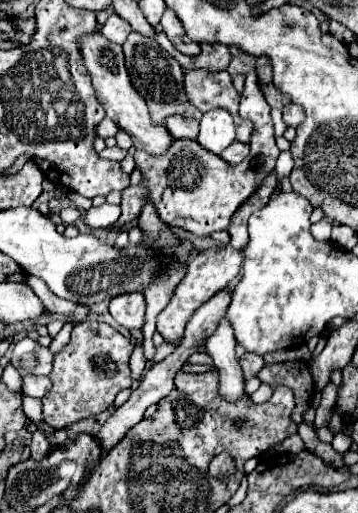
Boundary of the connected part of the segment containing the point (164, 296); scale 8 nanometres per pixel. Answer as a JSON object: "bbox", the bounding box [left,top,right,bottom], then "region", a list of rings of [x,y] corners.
{"bbox":[142,265,186,361],"region":[[[170,265],[168,269],[162,269],[162,275],[154,279],[154,283],[144,291],[148,309],[146,309],[146,323],[142,327],[144,333],[144,355],[150,361],[154,355],[154,343],[152,335],[156,333],[156,315],[168,305],[176,285],[182,281],[186,269],[182,265]]]}

